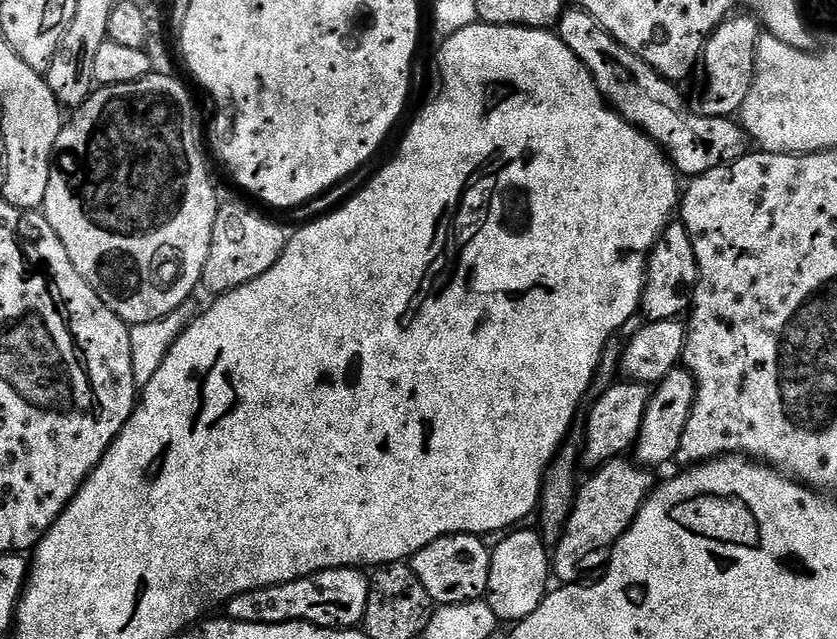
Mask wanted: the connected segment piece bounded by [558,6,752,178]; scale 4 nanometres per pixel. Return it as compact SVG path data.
M575 6L560 16L558 34L574 54L590 70L598 90L609 105L629 124L660 145L677 173L686 178L701 176L707 170L733 164L751 151L752 139L743 125L735 119L706 117L690 110L677 85L668 80L654 66L642 62L638 54L626 50L613 36L597 24L589 12Z

